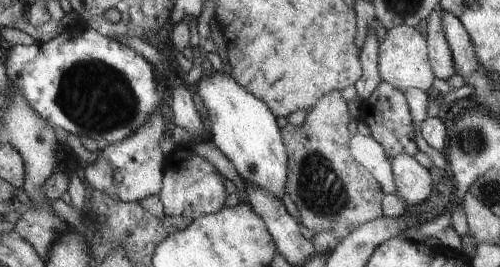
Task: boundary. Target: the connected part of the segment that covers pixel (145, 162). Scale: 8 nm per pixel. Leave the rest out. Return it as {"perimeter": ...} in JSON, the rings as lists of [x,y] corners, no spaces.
{"perimeter":[[[153,113],[141,129],[131,133],[119,142],[110,143],[99,151],[97,161],[87,165],[85,179],[93,190],[117,196],[123,202],[141,202],[148,196],[157,196],[162,189],[166,158],[160,149],[160,143],[166,131],[163,115]]]}

